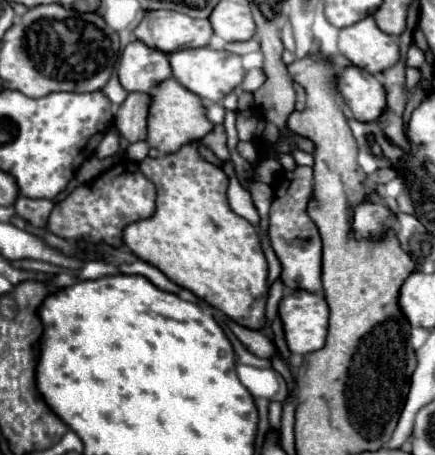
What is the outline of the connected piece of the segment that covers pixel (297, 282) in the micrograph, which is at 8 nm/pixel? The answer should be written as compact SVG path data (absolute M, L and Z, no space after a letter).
M297 165L293 171L277 175L275 199L269 211L269 237L277 257L283 263L281 279L291 289L307 289L321 293L321 237L317 225L307 215L307 203L313 193L313 169Z

